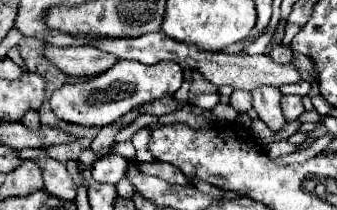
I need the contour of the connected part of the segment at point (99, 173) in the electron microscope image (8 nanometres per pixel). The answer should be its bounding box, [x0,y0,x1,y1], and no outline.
[91,154,129,184]

